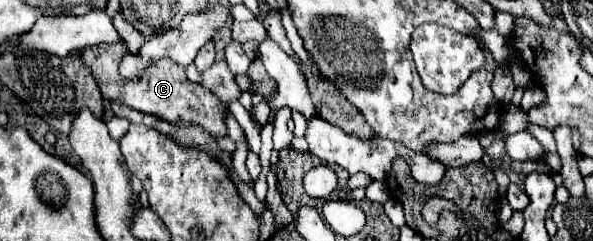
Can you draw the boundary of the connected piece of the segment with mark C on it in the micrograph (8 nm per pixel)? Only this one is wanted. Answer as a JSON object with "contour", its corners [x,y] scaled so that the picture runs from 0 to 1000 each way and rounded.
{"contour":[[[189,178],[189,187],[165,187],[152,203],[138,203],[138,253],[155,286],[155,311],[172,378],[175,419],[202,419],[223,452],[233,452],[250,477],[263,477],[283,510],[331,510],[358,568],[381,568],[381,519],[374,519],[374,419],[351,369],[344,369],[334,344],[324,344],[310,311],[310,278],[273,245],[270,261],[256,270],[253,295],[233,328],[233,336],[212,336],[199,303],[199,253],[206,228],[212,228],[216,203],[209,178]]]}

